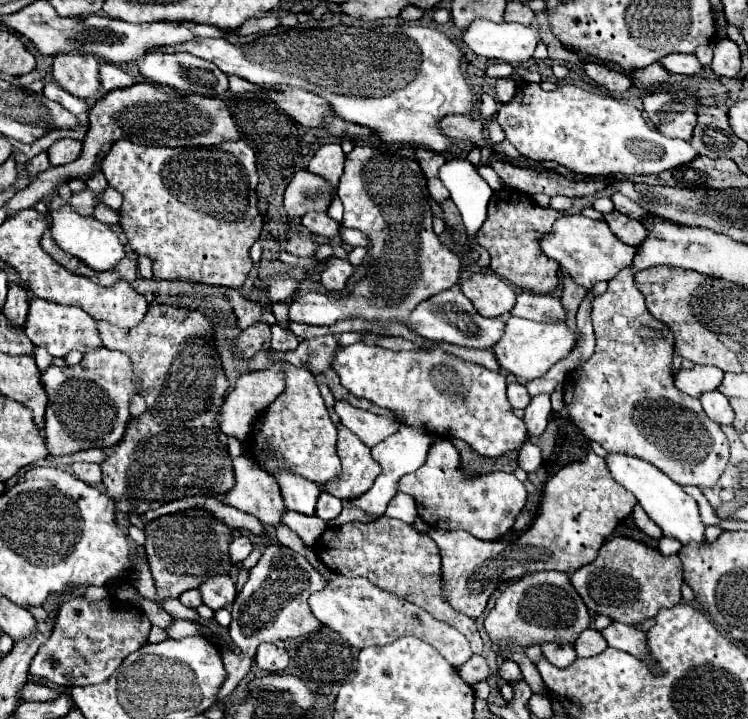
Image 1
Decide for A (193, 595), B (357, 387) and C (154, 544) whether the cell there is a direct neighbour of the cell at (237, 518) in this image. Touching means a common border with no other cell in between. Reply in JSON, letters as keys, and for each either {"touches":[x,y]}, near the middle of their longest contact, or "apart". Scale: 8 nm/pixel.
{"A":"apart","B":"apart","C":{"touches":[212,515]}}

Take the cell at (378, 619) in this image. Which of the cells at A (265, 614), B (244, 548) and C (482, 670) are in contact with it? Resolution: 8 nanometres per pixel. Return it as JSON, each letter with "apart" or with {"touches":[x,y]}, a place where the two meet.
{"A":{"touches":[309,605]},"B":"apart","C":{"touches":[465,661]}}

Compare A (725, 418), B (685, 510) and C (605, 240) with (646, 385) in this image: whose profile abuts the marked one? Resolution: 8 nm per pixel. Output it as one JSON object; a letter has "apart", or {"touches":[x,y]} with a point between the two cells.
{"A":{"touches":[706,414]},"B":{"touches":[650,463]},"C":{"touches":[619,272]}}

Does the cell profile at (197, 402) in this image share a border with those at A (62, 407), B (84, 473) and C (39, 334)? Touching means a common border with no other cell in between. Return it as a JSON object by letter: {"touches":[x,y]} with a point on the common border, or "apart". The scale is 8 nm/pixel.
{"A":{"touches":[132,363]},"B":{"touches":[102,472]},"C":{"touches":[98,334]}}

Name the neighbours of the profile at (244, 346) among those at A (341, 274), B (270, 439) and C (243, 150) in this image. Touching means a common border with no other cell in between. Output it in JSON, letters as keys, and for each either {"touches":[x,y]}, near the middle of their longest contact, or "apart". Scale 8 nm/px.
{"A":"apart","B":{"touches":[259,351]},"C":{"touches":[255,323]}}

